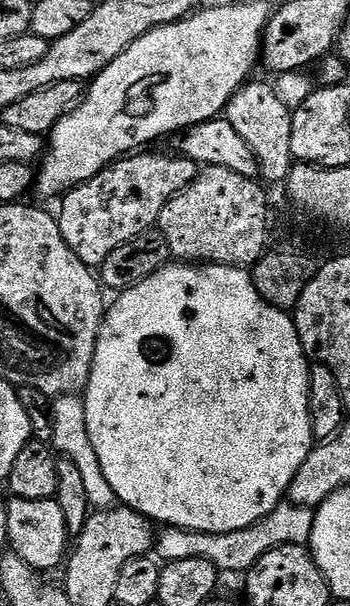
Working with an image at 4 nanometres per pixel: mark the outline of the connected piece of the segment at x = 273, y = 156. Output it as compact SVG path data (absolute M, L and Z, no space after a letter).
M251 79L236 91L234 98L226 104L224 120L232 123L240 134L240 139L252 147L252 155L258 160L258 172L261 180L285 182L295 164L292 155L292 119L291 110L284 107L280 95L276 95L273 84Z

